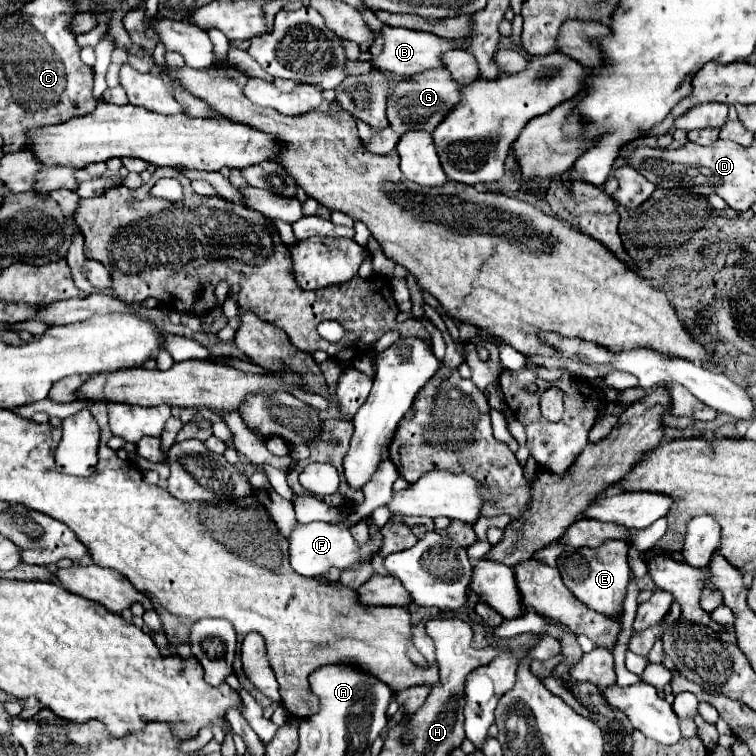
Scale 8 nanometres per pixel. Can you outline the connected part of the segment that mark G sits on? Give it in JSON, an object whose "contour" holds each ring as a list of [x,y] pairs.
{"contour":[[[432,68],[430,72],[420,72],[420,76],[410,76],[396,84],[386,106],[386,116],[390,128],[398,134],[406,134],[410,128],[432,132],[442,122],[446,112],[450,112],[458,102],[460,84],[450,78],[450,72],[446,68]]]}

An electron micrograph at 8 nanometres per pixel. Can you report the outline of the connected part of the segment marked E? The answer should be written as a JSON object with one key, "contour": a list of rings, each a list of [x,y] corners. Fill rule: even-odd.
{"contour":[[[604,540],[596,548],[578,548],[564,552],[558,558],[558,570],[568,586],[568,590],[584,602],[588,608],[608,614],[610,618],[620,618],[622,602],[626,598],[626,588],[630,580],[630,568],[628,568],[628,550],[630,544],[622,540]]]}

